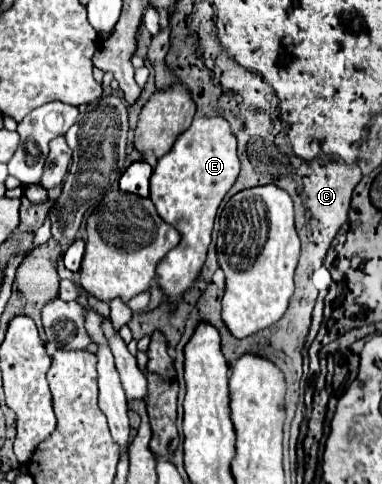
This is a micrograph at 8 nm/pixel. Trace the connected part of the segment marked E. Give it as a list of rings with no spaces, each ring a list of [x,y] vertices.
[[[203,117],[193,119],[191,127],[177,137],[171,151],[163,155],[153,169],[149,199],[153,201],[159,217],[173,225],[181,235],[179,245],[173,247],[157,265],[157,283],[171,311],[175,311],[183,301],[205,265],[219,203],[235,183],[239,165],[237,139],[231,133],[229,123],[223,117]]]

